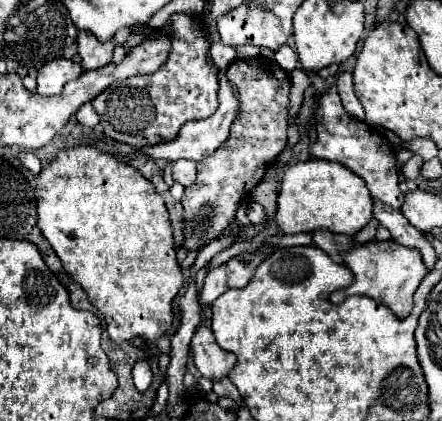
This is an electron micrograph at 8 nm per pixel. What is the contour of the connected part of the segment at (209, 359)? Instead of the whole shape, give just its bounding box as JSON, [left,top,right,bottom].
[189,325,235,379]

